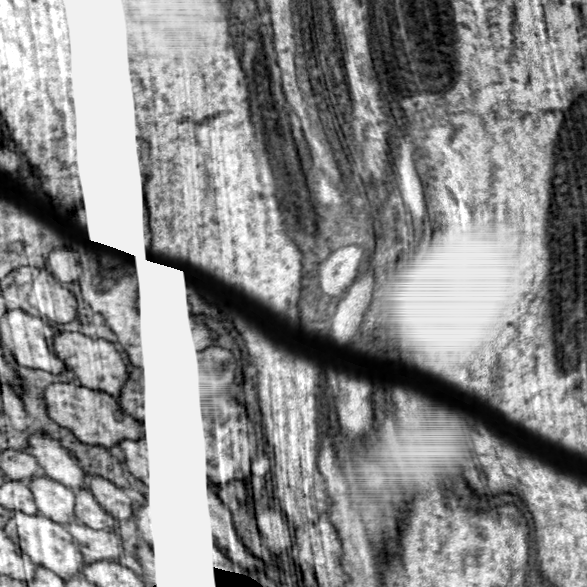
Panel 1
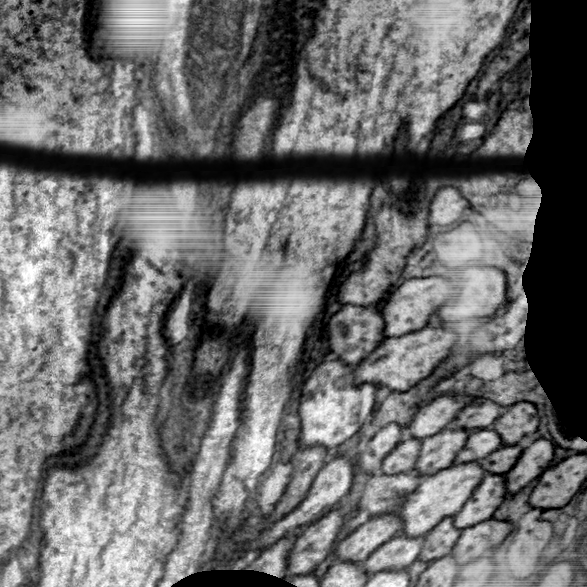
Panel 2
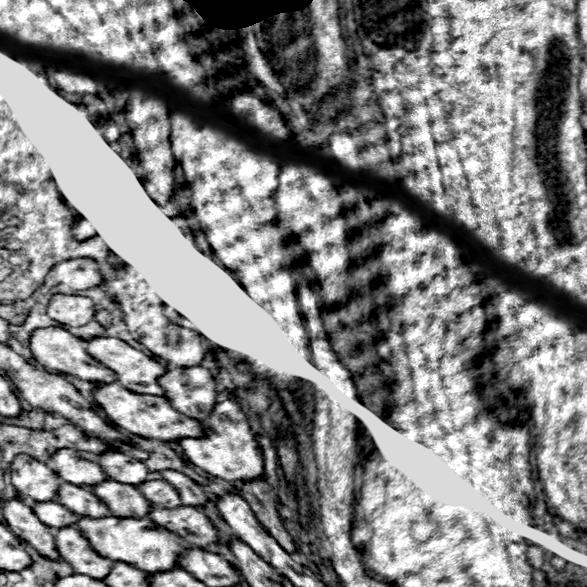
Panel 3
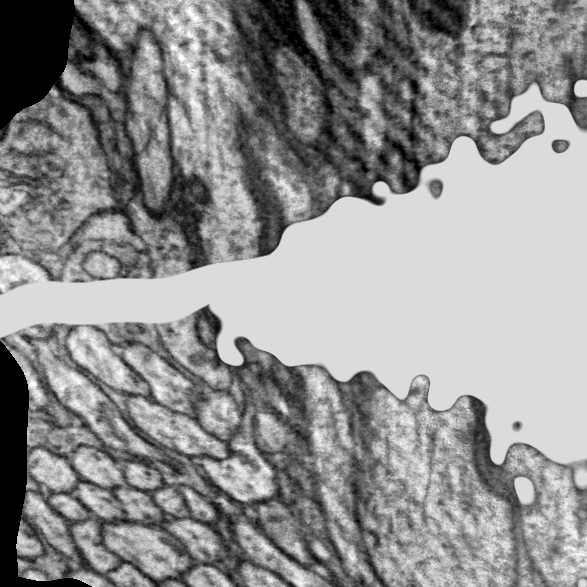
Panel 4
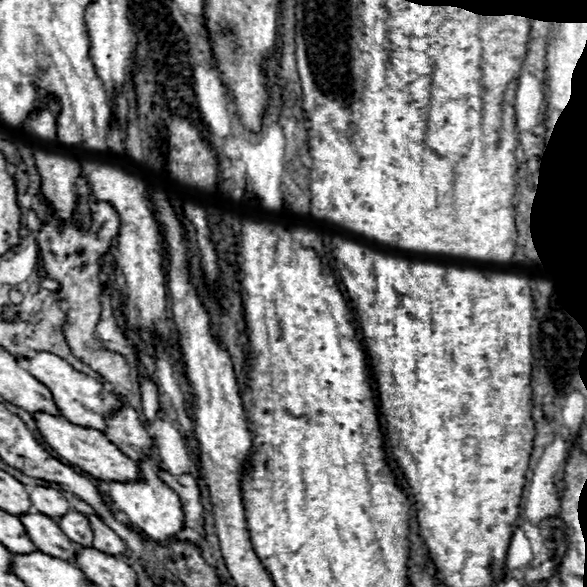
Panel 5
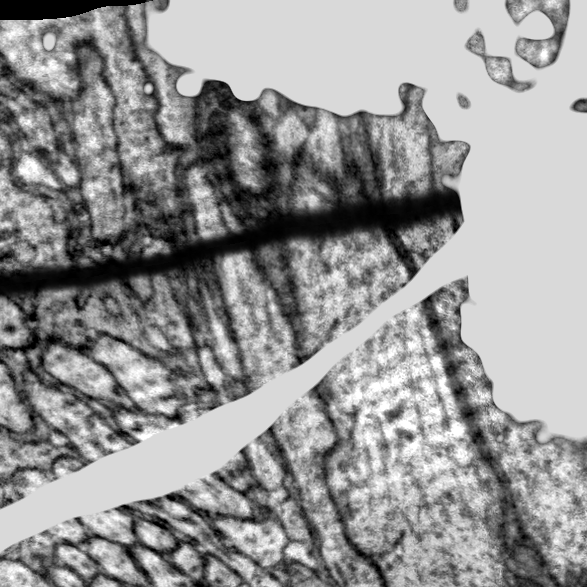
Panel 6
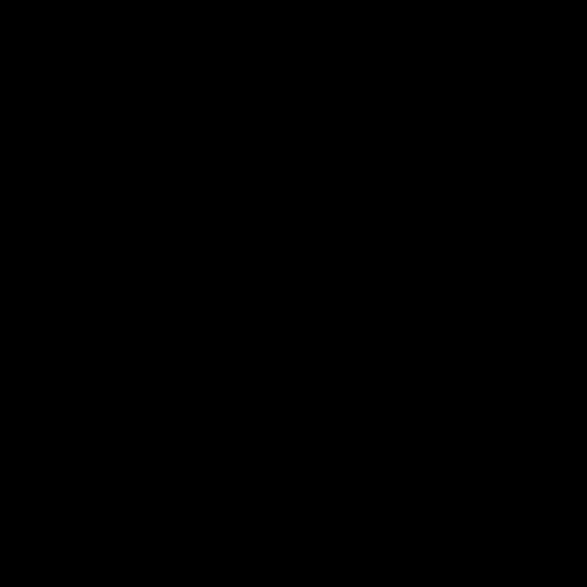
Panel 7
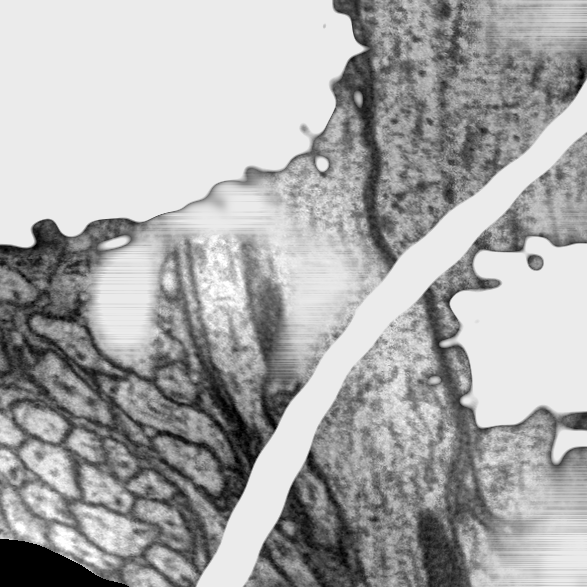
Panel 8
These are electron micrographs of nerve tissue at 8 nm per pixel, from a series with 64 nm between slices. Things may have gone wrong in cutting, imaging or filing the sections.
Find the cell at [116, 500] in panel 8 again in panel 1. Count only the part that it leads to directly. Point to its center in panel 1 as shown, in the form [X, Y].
[54, 500]

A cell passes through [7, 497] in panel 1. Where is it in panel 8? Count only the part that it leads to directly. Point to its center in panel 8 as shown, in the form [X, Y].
[56, 466]

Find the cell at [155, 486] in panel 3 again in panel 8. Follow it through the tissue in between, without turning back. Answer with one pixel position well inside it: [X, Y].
[123, 464]

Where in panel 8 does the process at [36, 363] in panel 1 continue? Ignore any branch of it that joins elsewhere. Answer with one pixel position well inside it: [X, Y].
[73, 337]

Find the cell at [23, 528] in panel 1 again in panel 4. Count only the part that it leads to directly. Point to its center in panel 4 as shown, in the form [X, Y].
[161, 557]

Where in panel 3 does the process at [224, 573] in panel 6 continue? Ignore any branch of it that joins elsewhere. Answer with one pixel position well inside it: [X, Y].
[189, 490]

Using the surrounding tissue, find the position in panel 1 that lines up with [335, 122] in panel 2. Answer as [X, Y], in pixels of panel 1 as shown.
[206, 148]

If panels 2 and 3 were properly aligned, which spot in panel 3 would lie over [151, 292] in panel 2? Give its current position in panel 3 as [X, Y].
[417, 270]

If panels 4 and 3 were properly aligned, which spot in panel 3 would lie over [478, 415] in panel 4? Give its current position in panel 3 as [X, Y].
[497, 321]

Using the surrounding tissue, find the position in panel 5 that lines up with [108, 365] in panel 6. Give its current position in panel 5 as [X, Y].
[50, 383]

